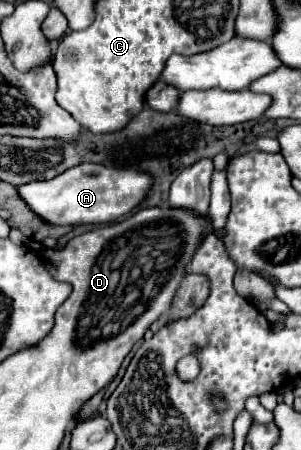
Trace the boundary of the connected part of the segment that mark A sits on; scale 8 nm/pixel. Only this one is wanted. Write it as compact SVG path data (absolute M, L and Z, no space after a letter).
M79 164L55 176L53 180L35 180L17 186L17 190L23 202L27 202L29 210L43 218L43 222L53 226L81 226L119 220L145 198L149 186L151 178L145 172L129 168L107 168L103 164Z

